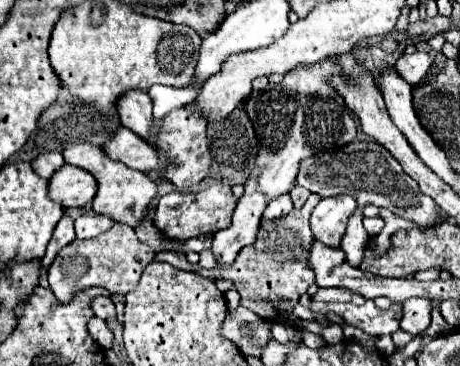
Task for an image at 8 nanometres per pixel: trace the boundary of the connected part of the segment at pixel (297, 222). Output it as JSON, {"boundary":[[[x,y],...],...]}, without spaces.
{"boundary":[[[313,193],[301,209],[293,209],[289,215],[279,217],[277,220],[262,222],[255,243],[243,247],[233,265],[229,265],[227,269],[221,267],[221,277],[227,277],[235,283],[235,287],[241,295],[241,305],[251,309],[253,313],[259,313],[259,317],[263,317],[267,321],[283,323],[293,329],[309,327],[313,331],[311,323],[307,325],[307,321],[301,321],[301,319],[297,319],[293,315],[285,315],[285,313],[293,313],[295,305],[299,303],[299,297],[313,283],[313,271],[307,267],[309,249],[313,245],[309,217],[311,217],[313,207],[319,201],[321,201],[321,197]]]}

